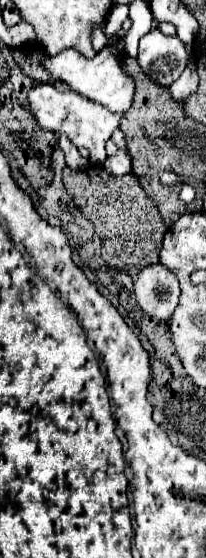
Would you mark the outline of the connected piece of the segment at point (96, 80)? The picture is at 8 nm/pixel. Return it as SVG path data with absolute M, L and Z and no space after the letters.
M114 45L104 47L102 51L98 51L94 59L86 59L76 49L64 49L58 55L48 55L48 59L44 59L46 61L44 71L48 71L54 81L60 81L60 83L68 85L78 95L84 95L86 99L92 99L94 103L106 105L108 111L124 113L132 105L134 81L130 79L130 75L122 73L118 57L120 57L120 49L114 47Z

